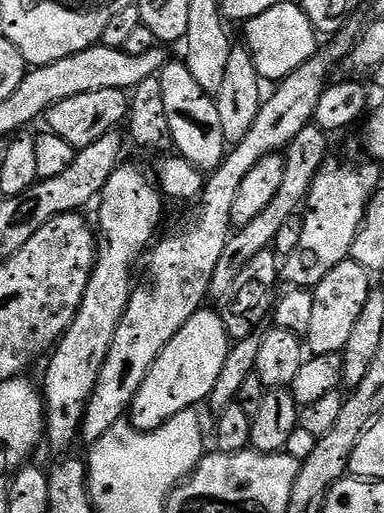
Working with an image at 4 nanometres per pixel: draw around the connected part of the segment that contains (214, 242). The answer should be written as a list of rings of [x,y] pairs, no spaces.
[[[355,18],[348,20],[324,48],[322,45],[315,55],[297,66],[297,70],[278,81],[276,88],[279,89],[275,97],[264,99],[259,107],[253,130],[249,130],[249,134],[245,134],[245,138],[228,151],[218,168],[206,177],[195,221],[176,236],[167,236],[163,241],[160,239],[150,249],[151,261],[147,264],[147,273],[140,284],[138,281],[132,287],[129,306],[117,326],[113,346],[109,346],[109,354],[105,354],[105,366],[101,366],[101,378],[97,378],[97,386],[93,386],[93,394],[87,403],[81,429],[84,445],[90,446],[109,434],[112,426],[130,413],[133,398],[137,398],[137,390],[141,390],[141,382],[145,382],[145,374],[149,374],[161,350],[169,346],[169,338],[173,338],[173,334],[177,334],[177,330],[181,330],[181,326],[185,326],[185,322],[189,322],[189,318],[204,307],[203,299],[208,299],[211,291],[213,270],[217,270],[221,250],[225,250],[233,232],[233,198],[237,198],[237,190],[241,182],[245,182],[245,174],[249,174],[261,158],[282,153],[293,138],[297,138],[297,134],[314,121],[317,102],[321,102],[321,94],[332,79],[331,71],[350,57],[355,41],[361,35],[361,24],[359,28],[357,21]]]

